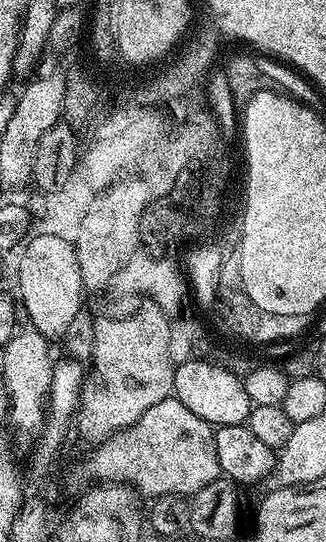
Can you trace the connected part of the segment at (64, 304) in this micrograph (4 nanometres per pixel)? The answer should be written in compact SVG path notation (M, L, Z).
M37 232L23 243L23 250L24 255L20 258L19 305L28 313L31 329L42 332L42 336L50 340L57 340L75 324L86 295L78 256L61 237Z

